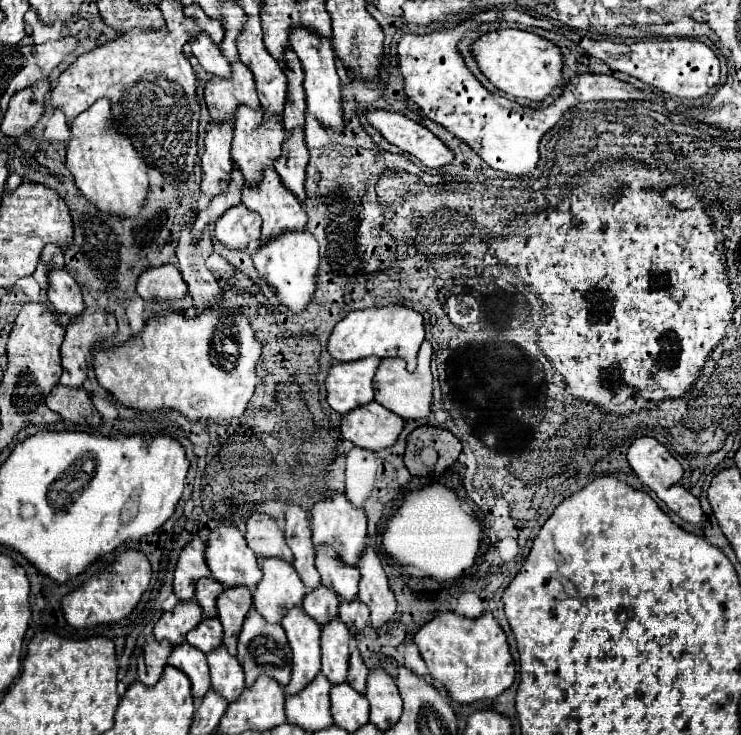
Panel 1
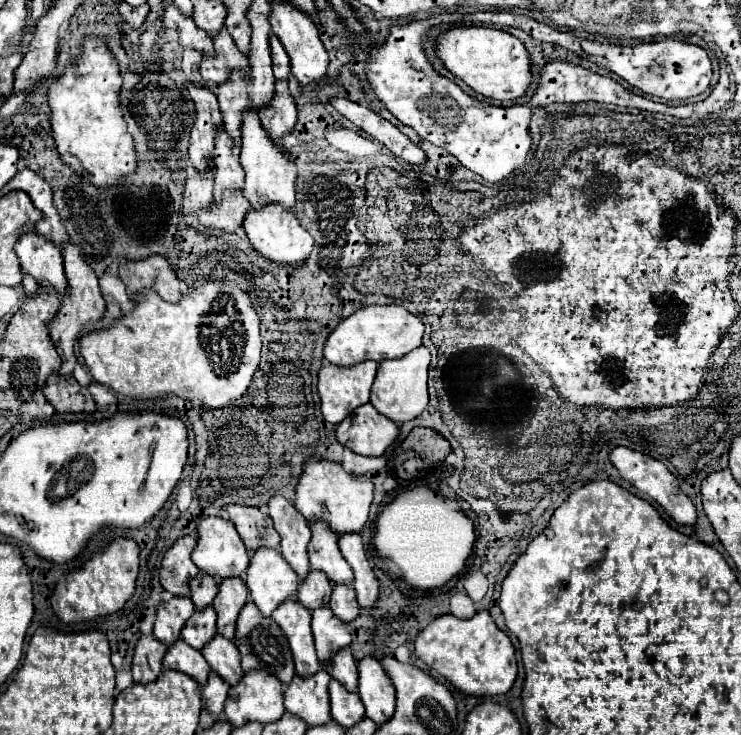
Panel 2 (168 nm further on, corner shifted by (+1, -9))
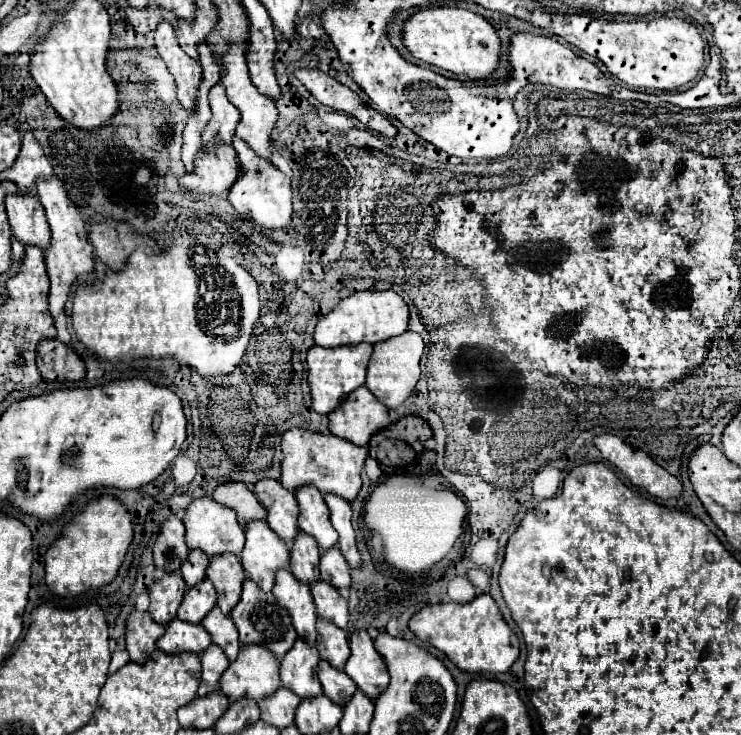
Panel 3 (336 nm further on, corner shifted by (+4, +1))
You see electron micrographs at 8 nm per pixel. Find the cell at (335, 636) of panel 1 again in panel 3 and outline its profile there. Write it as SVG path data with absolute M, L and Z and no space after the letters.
M319 580L315 582L315 586L311 586L311 594L317 606L317 616L345 630L349 622L349 610L347 610L347 600L339 594L339 590L335 590L335 586L331 586L329 582Z

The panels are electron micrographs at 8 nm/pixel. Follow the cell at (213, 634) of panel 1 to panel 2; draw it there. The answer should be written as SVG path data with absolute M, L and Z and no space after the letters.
M208 606L202 612L194 612L194 616L186 622L186 628L182 630L184 642L188 642L196 650L202 650L216 636L214 624L216 624L216 612L212 606Z

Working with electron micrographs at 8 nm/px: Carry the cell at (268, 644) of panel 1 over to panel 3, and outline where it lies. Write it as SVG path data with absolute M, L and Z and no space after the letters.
M245 578L241 600L231 610L231 618L239 630L241 644L263 644L277 658L283 658L283 654L287 654L287 650L293 646L293 642L297 638L297 632L291 626L289 612L277 602L277 598L273 594L263 594L259 590L259 586L255 586L255 582L251 582L249 578Z

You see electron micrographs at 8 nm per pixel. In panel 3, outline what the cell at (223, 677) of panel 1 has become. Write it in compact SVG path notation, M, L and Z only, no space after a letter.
M215 606L215 610L211 610L211 614L207 614L207 618L203 618L201 624L211 634L213 642L217 646L221 646L221 650L233 662L237 658L237 652L239 652L239 632L235 630L235 626L231 622L231 616L223 614Z

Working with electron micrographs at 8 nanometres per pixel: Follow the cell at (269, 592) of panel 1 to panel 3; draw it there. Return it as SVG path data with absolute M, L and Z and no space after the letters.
M263 520L249 522L245 526L245 536L247 542L241 552L241 564L263 592L271 592L275 572L279 568L289 568L289 548Z

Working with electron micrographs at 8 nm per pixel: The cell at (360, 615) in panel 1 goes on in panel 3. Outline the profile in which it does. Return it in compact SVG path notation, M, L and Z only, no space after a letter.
M339 546L325 550L321 554L321 578L329 584L333 584L335 588L349 588L351 586L351 576L349 576L349 566L343 558L343 554L339 554Z

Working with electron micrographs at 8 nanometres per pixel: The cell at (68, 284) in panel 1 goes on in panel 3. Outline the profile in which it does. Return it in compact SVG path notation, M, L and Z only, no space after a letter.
M33 192L9 194L5 198L5 208L7 208L11 232L19 242L23 242L25 246L27 244L39 246L41 250L49 246L51 232L47 226L45 210Z

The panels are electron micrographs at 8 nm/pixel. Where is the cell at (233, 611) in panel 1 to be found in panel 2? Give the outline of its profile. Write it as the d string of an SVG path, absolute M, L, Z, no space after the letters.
M226 578L220 582L220 592L214 598L212 606L218 612L218 632L232 640L236 632L236 618L240 614L240 608L248 600L248 588L242 578Z

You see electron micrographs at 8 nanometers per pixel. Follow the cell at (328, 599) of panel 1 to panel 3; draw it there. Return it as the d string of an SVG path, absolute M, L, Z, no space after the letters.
M299 530L295 542L291 546L291 572L301 582L319 580L319 546L317 542Z

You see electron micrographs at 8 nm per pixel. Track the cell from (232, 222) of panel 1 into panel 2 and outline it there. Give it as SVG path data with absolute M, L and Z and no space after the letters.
M226 190L220 204L212 204L208 212L200 212L200 222L206 228L216 228L228 234L238 232L238 228L242 228L242 218L246 218L246 212L250 212L250 204L244 196L236 198L236 194L240 192Z

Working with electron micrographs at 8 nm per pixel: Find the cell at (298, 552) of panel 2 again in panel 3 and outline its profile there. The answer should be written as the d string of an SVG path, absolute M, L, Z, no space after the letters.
M271 478L259 480L251 490L267 510L269 528L277 532L277 536L283 538L287 546L291 546L293 538L299 532L299 526L297 526L299 506L295 496L289 490L283 490L283 486L279 486L279 482Z

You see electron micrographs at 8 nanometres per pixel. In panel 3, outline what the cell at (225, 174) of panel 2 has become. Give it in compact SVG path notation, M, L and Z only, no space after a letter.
M217 82L211 88L209 102L211 102L211 120L207 122L207 126L203 130L203 144L209 146L215 136L221 140L227 140L227 144L231 144L235 126L239 122L239 110L229 102L221 82Z

